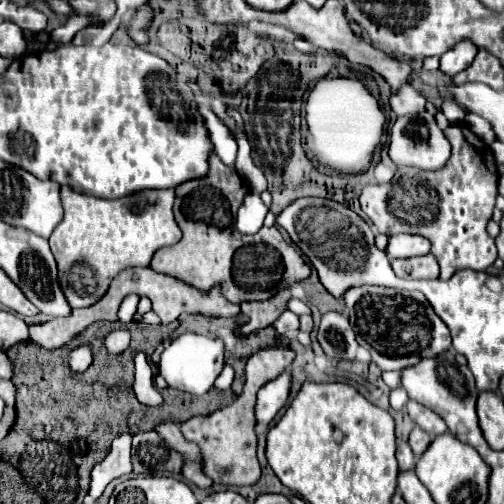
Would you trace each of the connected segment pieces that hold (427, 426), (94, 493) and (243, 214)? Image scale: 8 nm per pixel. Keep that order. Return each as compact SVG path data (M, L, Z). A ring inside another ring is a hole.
M408 401L406 407L408 407L408 415L412 417L412 421L418 423L424 431L428 431L430 437L448 431L448 427L442 421L442 417L438 417L432 409L428 409L428 407L420 405L420 403L414 403L414 401Z
M124 431L112 441L112 449L106 455L106 459L94 465L90 473L90 489L84 501L96 501L110 481L132 473L131 452L132 433Z
M248 193L248 195L244 197L244 203L242 203L240 209L238 209L236 227L238 227L242 233L256 233L256 231L262 227L266 213L268 213L268 207L266 207L264 201L260 199L260 195Z

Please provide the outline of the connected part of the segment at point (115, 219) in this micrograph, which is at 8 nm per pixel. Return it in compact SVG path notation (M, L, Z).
M68 187L60 189L60 199L64 207L62 223L50 235L50 249L58 263L58 283L60 289L72 309L76 307L90 307L100 301L110 285L110 281L128 267L148 267L152 255L162 249L170 247L180 241L180 227L176 227L172 215L174 203L174 189L160 189L160 191L140 191L120 199L96 199L88 195L80 195Z

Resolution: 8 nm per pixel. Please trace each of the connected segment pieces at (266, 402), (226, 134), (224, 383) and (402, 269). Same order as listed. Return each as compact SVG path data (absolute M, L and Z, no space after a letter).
M284 371L280 377L274 381L266 383L256 397L256 407L254 407L254 419L256 423L270 423L274 415L284 407L286 397L290 389L290 371Z
M200 107L200 113L202 113L204 119L208 121L208 131L210 131L210 139L212 139L212 143L214 143L214 153L222 159L222 163L224 163L226 167L232 167L232 169L234 169L234 165L236 165L236 149L238 149L238 147L236 147L236 141L234 141L232 133L228 131L226 125L222 125L222 123L216 119L216 115L214 115L212 111Z
M224 365L222 373L220 373L218 379L214 381L214 387L216 387L216 389L230 389L232 379L234 379L234 371L232 371L232 367L230 367L230 365Z
M432 255L412 257L412 259L394 259L392 269L402 279L436 279L438 277L438 263Z

